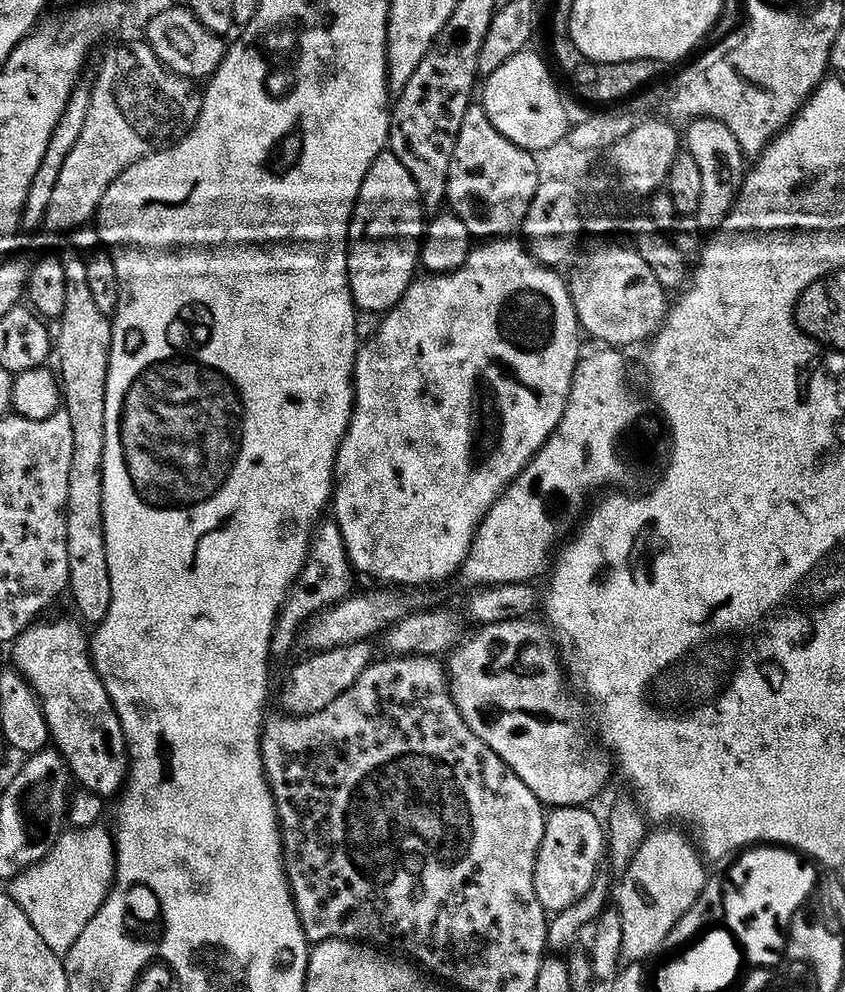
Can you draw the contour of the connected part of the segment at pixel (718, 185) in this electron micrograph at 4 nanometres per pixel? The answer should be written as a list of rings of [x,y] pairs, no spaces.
[[[706,116],[693,119],[688,126],[686,150],[694,158],[694,162],[698,162],[698,170],[702,173],[702,202],[694,217],[701,231],[704,234],[711,234],[722,226],[722,222],[726,222],[736,199],[744,189],[746,157],[742,146],[738,146],[738,138],[734,138],[730,126],[726,126],[721,120]]]

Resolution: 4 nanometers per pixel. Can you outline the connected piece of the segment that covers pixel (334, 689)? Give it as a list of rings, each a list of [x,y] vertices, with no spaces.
[[[371,641],[338,647],[332,651],[315,653],[302,663],[292,674],[288,692],[284,698],[289,715],[299,718],[313,716],[328,708],[342,694],[352,689],[362,674],[375,663],[374,644]]]

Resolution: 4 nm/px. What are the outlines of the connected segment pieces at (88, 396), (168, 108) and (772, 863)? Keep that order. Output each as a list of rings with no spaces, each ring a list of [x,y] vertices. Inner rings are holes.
[[[75,250],[63,253],[64,269],[68,282],[66,310],[58,321],[58,375],[62,381],[62,404],[74,422],[74,470],[70,476],[70,502],[68,503],[68,541],[70,542],[70,570],[72,582],[70,596],[76,599],[76,608],[92,623],[103,624],[112,609],[112,583],[108,565],[107,540],[104,537],[104,455],[106,454],[106,388],[108,367],[112,353],[113,321],[94,302],[90,282],[86,282],[88,269],[85,257]]]
[[[146,42],[129,43],[127,46],[122,46],[104,65],[100,68],[100,77],[96,80],[96,88],[91,89],[92,94],[92,108],[88,112],[86,124],[76,146],[73,148],[73,152],[68,158],[66,158],[65,166],[62,167],[61,177],[58,178],[58,184],[54,188],[54,198],[50,204],[49,212],[45,216],[44,225],[45,229],[49,229],[52,232],[68,232],[71,233],[77,228],[83,228],[91,225],[93,221],[97,219],[100,211],[100,201],[104,200],[106,192],[113,186],[116,181],[125,170],[130,166],[136,165],[140,160],[144,160],[148,156],[152,156],[155,151],[162,150],[166,147],[171,147],[173,142],[179,142],[200,123],[200,111],[204,108],[205,97],[202,95],[193,81],[187,80],[185,76],[179,76],[174,74],[167,66],[160,61],[158,54],[154,52],[152,47]]]
[[[783,846],[753,847],[739,853],[734,863],[736,865],[728,872],[728,880],[732,884],[740,884],[740,892],[730,893],[722,902],[723,907],[727,909],[736,904],[744,908],[768,908],[768,912],[757,912],[760,920],[756,920],[756,924],[760,924],[760,932],[756,932],[756,924],[752,924],[752,932],[748,932],[746,943],[755,956],[769,958],[775,954],[781,941],[780,931],[791,919],[797,904],[811,901],[817,895],[817,865],[801,853]],[[756,880],[760,880],[760,892],[756,892]]]

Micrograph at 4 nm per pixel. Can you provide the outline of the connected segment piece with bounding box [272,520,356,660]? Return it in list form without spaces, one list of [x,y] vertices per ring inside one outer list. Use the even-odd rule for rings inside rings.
[[[328,520],[321,523],[313,533],[312,549],[303,574],[297,581],[288,600],[281,609],[280,619],[277,621],[275,634],[272,636],[272,655],[275,659],[286,659],[290,652],[288,648],[292,640],[296,639],[299,632],[301,635],[302,624],[300,621],[311,621],[314,617],[347,599],[353,593],[355,569],[349,562],[349,554],[346,550],[345,539],[342,538],[341,528],[335,521]]]

